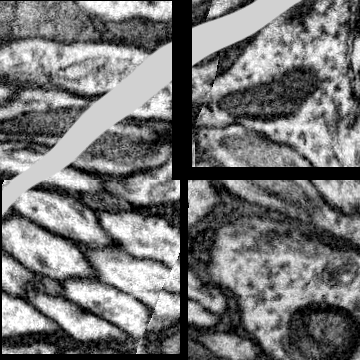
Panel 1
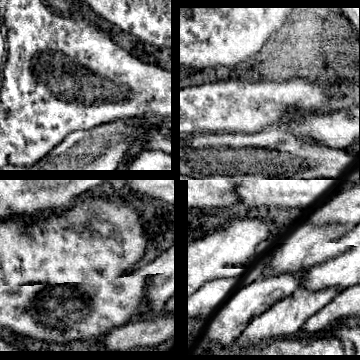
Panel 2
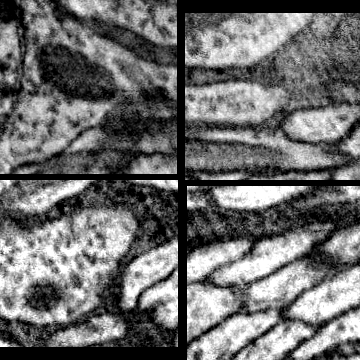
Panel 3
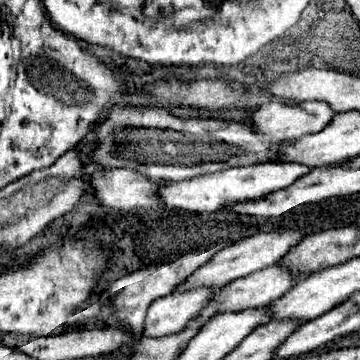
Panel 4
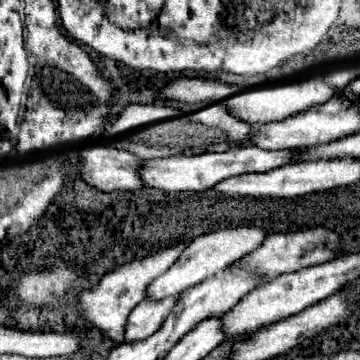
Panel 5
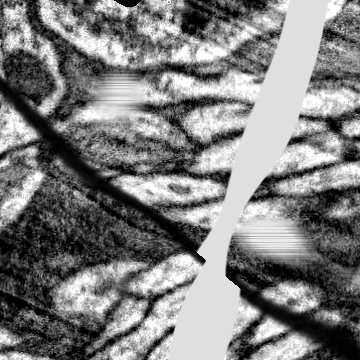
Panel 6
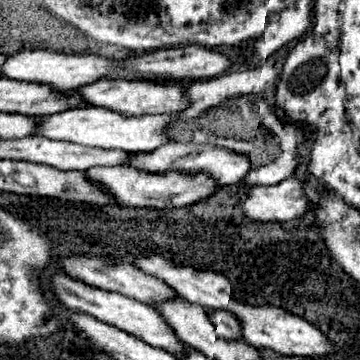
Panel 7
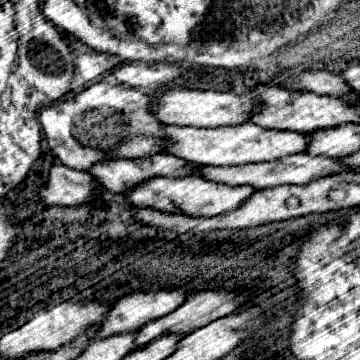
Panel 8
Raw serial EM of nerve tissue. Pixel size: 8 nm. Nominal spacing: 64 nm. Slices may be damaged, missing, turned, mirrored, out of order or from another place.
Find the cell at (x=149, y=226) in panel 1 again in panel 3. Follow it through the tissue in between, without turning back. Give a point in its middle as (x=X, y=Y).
(x=154, y=266)

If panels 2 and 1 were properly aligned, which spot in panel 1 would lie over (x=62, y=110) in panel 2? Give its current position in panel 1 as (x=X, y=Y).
(x=294, y=120)

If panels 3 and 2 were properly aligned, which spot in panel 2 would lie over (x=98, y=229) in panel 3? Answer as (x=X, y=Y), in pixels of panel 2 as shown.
(x=90, y=241)

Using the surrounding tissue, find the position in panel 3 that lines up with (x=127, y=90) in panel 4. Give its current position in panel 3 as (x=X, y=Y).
(x=136, y=77)

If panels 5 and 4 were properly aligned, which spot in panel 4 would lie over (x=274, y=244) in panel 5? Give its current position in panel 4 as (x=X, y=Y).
(x=290, y=253)

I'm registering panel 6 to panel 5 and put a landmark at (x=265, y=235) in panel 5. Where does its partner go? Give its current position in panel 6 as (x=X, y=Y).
(x=277, y=275)

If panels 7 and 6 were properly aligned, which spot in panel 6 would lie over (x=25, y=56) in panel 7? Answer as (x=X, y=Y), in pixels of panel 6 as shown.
(x=342, y=85)

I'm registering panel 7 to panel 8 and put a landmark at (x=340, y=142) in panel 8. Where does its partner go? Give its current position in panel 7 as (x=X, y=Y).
(x=21, y=128)

